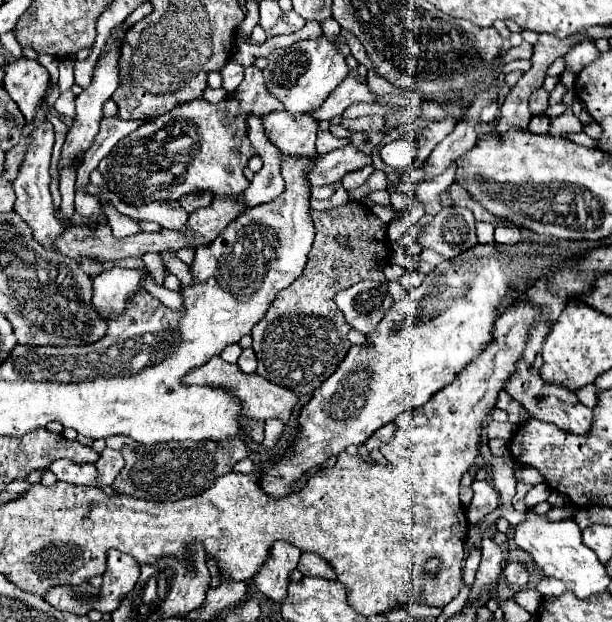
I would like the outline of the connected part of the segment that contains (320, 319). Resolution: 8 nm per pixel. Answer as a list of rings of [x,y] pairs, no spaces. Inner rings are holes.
[[[349,201],[331,211],[311,211],[311,217],[317,235],[303,275],[277,293],[269,311],[251,329],[253,349],[259,361],[257,373],[299,395],[313,393],[321,387],[323,381],[335,373],[351,347],[347,339],[351,327],[343,319],[333,297],[337,291],[363,279],[385,281],[383,265],[389,263],[391,253],[387,243],[387,225],[383,225],[363,203]],[[339,237],[347,239],[345,247],[337,241]]]

